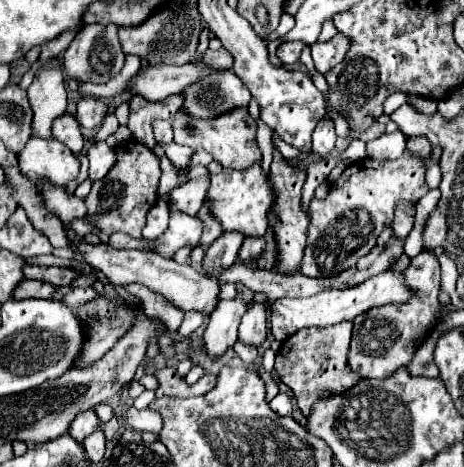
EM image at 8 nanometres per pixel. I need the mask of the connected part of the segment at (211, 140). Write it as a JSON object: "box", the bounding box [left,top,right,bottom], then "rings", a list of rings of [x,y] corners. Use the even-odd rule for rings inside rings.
{"box":[172,107,262,169],"rings":[[[244,107],[224,113],[210,121],[198,121],[178,111],[172,119],[172,127],[174,127],[174,141],[178,145],[188,145],[192,149],[204,149],[210,155],[214,155],[214,161],[218,161],[222,167],[246,169],[248,165],[254,165],[262,159],[258,143],[256,143],[256,121],[250,117],[248,109]]]}

